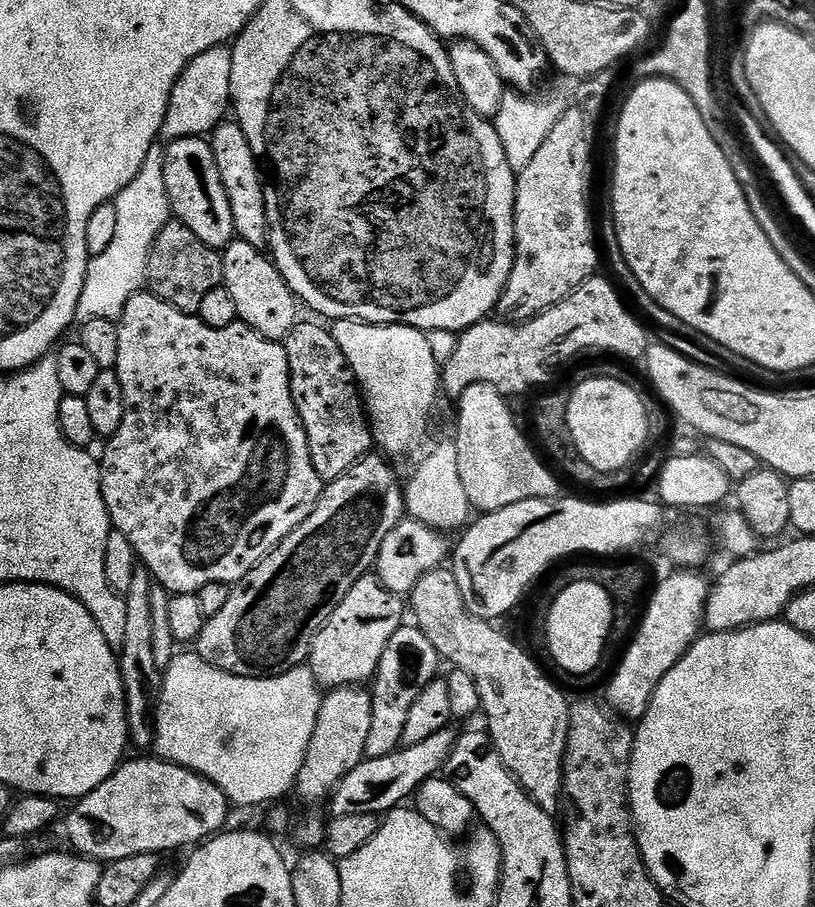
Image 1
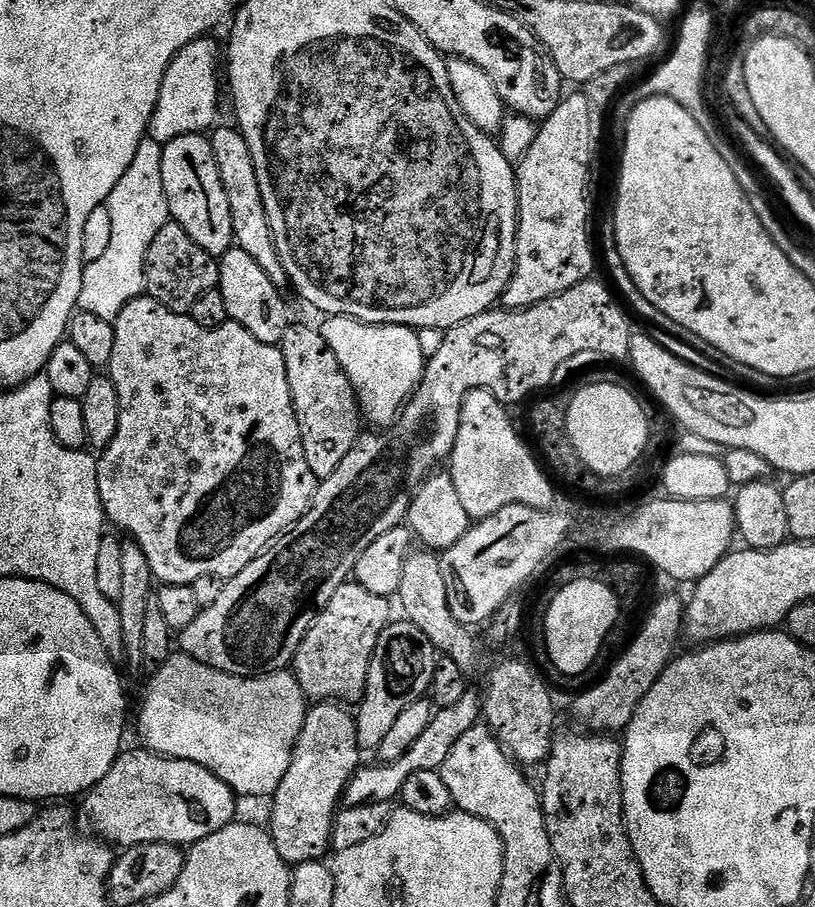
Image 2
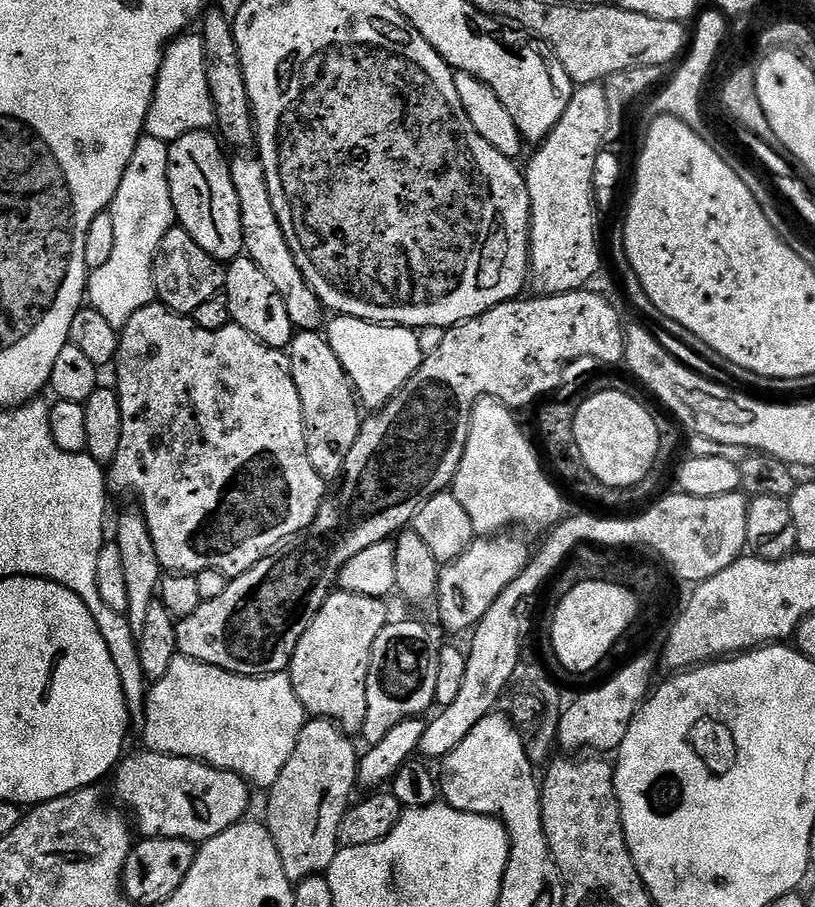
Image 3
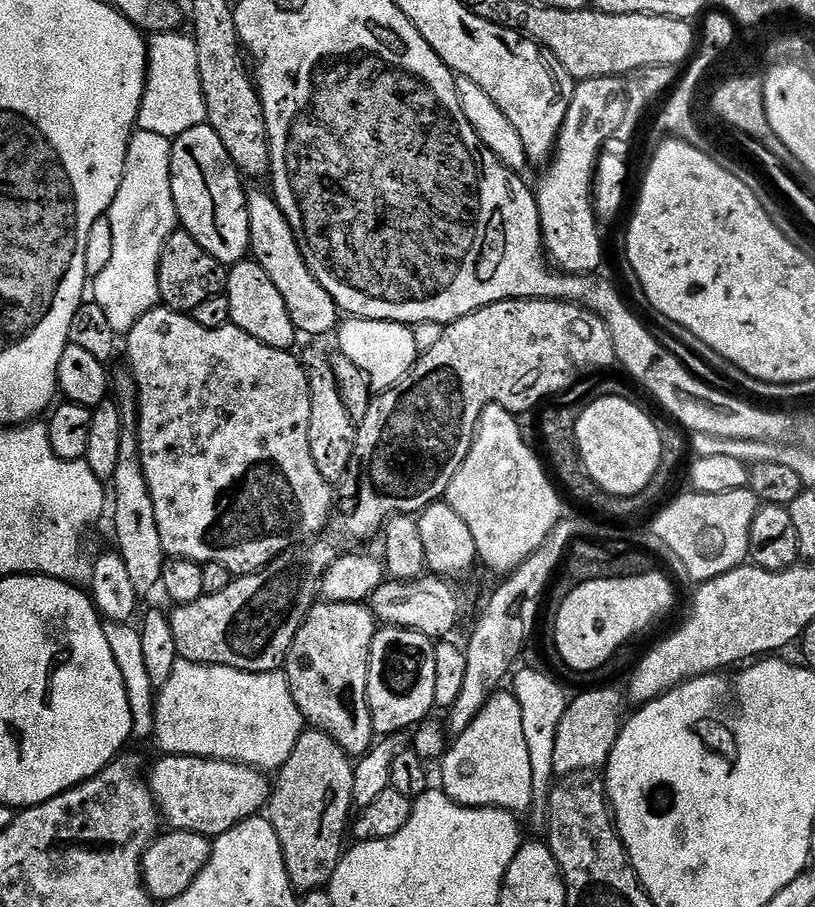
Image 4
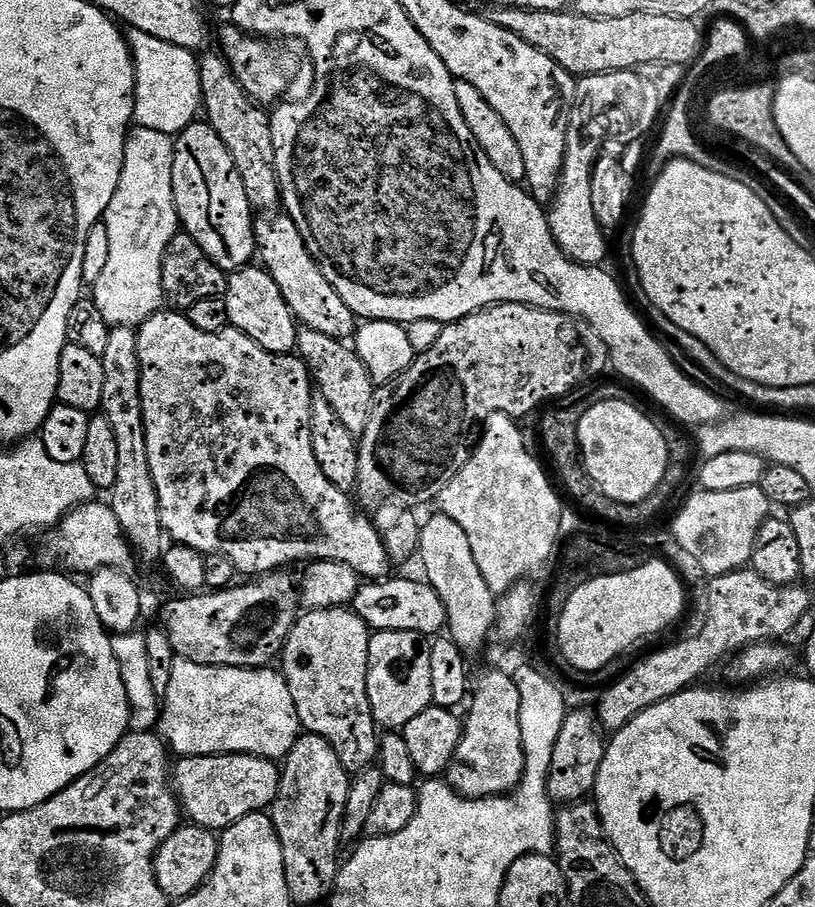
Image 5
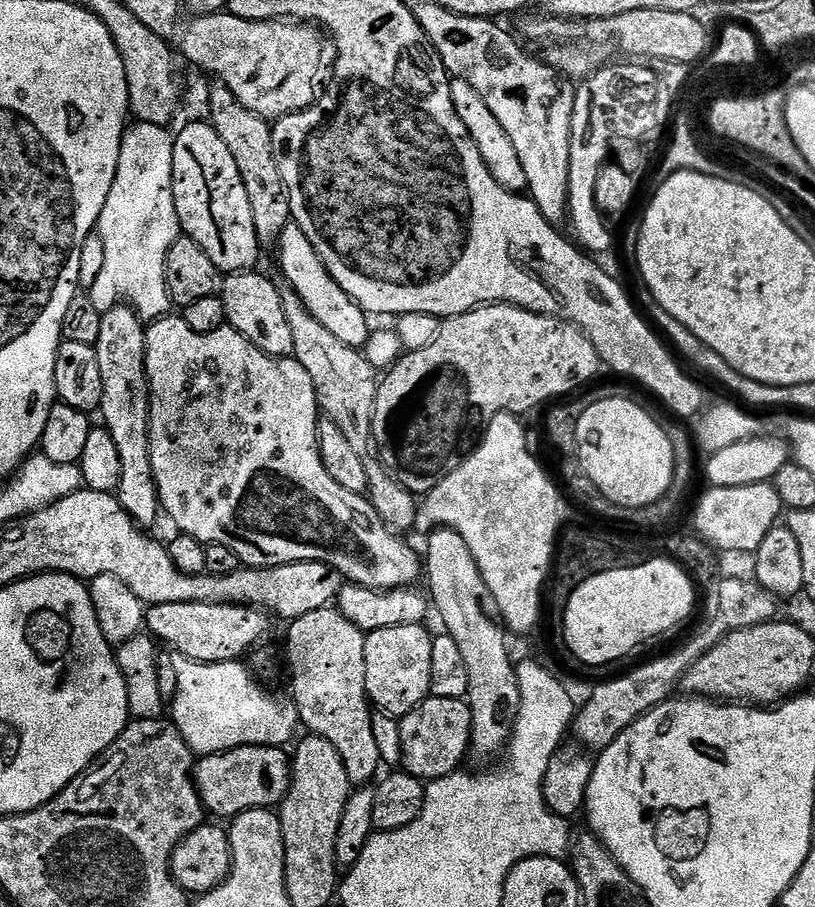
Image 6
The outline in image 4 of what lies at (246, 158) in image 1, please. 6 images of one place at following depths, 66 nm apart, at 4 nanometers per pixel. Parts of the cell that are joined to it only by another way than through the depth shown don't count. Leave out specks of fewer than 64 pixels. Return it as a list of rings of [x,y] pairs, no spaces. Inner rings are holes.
[[[264,192],[247,193],[248,217],[250,218],[251,259],[255,260],[266,274],[270,274],[270,282],[278,286],[278,294],[282,294],[282,302],[286,302],[286,310],[290,314],[290,322],[294,322],[297,333],[308,336],[328,336],[337,331],[338,309],[334,298],[322,290],[318,278],[306,266],[302,258],[302,250],[296,244],[294,230],[290,222],[286,222],[286,214],[276,204],[276,197]]]

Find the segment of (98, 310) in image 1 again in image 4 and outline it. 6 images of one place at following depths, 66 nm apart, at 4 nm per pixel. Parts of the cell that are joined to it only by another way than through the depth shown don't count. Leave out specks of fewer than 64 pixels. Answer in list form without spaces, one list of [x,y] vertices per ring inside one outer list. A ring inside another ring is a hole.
[[[137,129],[127,146],[122,186],[106,213],[114,230],[114,258],[90,284],[91,299],[102,310],[118,334],[134,326],[142,314],[157,307],[158,258],[168,233],[177,231],[178,221],[172,193],[172,141],[162,134]]]

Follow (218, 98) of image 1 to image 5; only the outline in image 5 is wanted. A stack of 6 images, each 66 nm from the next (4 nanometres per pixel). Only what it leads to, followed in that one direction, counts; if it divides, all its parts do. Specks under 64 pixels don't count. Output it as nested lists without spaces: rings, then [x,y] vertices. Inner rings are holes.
[[[137,28],[127,33],[126,39],[136,71],[136,101],[132,111],[135,123],[173,138],[179,136],[191,124],[197,123],[202,112],[197,53],[190,48],[162,42],[162,38],[154,38],[154,34],[146,34]]]

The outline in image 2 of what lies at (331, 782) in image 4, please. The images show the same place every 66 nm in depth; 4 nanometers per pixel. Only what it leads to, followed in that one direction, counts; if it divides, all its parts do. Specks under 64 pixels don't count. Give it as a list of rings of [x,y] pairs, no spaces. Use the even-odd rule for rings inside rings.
[[[316,702],[309,707],[308,716],[304,719],[304,729],[291,754],[290,770],[286,770],[282,786],[274,790],[276,797],[272,800],[272,824],[270,823],[272,841],[278,854],[282,854],[282,858],[290,866],[323,861],[326,857],[324,855],[329,855],[332,823],[341,807],[344,787],[356,773],[356,769],[361,767],[362,749],[358,742],[357,717],[344,708],[347,707],[340,702]]]

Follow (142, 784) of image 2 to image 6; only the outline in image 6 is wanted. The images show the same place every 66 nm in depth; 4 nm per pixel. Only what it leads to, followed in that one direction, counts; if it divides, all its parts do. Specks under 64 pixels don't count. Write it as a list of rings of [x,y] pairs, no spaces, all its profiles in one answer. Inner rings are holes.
[[[242,746],[203,757],[195,765],[194,779],[205,809],[225,818],[255,808],[275,809],[283,802],[292,781],[292,761],[284,752],[283,747]]]

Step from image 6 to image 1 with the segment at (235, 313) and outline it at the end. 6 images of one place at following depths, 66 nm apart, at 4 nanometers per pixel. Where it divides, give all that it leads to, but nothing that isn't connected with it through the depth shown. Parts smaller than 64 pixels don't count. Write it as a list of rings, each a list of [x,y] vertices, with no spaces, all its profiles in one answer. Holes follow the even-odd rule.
[[[239,238],[222,252],[224,258],[224,283],[222,287],[234,298],[237,317],[268,340],[283,342],[297,327],[298,301],[290,286],[282,278],[275,263],[261,249]]]

